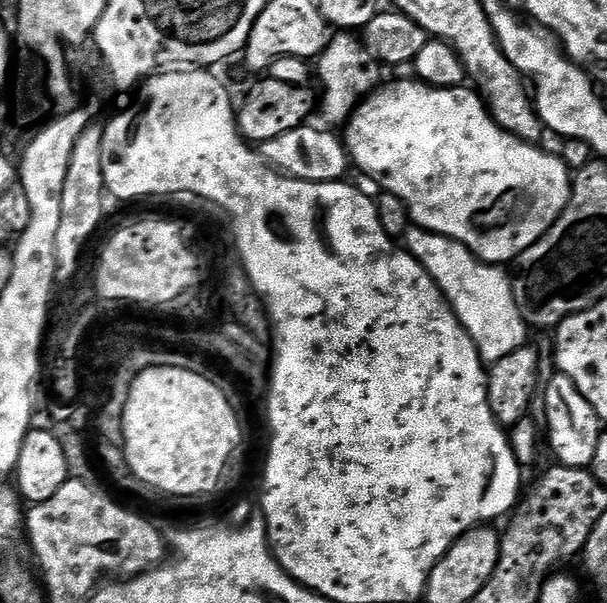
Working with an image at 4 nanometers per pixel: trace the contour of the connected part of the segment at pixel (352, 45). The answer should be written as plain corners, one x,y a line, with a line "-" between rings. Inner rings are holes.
338,31
331,36
330,42
324,47
324,51
316,58
316,81
322,84
322,101
320,97
320,111
322,107
322,117
327,126
338,127
345,126
349,121
355,109
383,84
382,78
384,72
383,66
378,63
372,63
370,52
366,50
366,42
361,36
355,35
350,31

